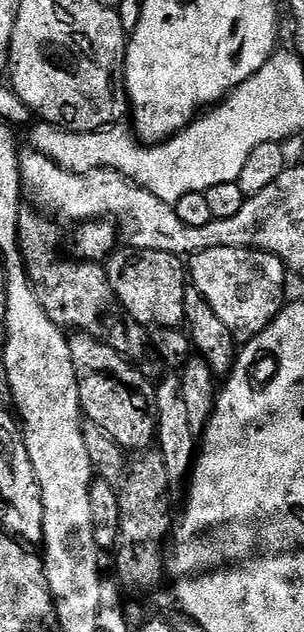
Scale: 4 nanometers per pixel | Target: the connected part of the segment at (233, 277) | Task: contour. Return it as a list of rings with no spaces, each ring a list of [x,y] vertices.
[[[209,248],[189,258],[190,285],[209,300],[209,308],[217,312],[239,344],[257,337],[282,312],[287,272],[280,258],[263,250]]]

